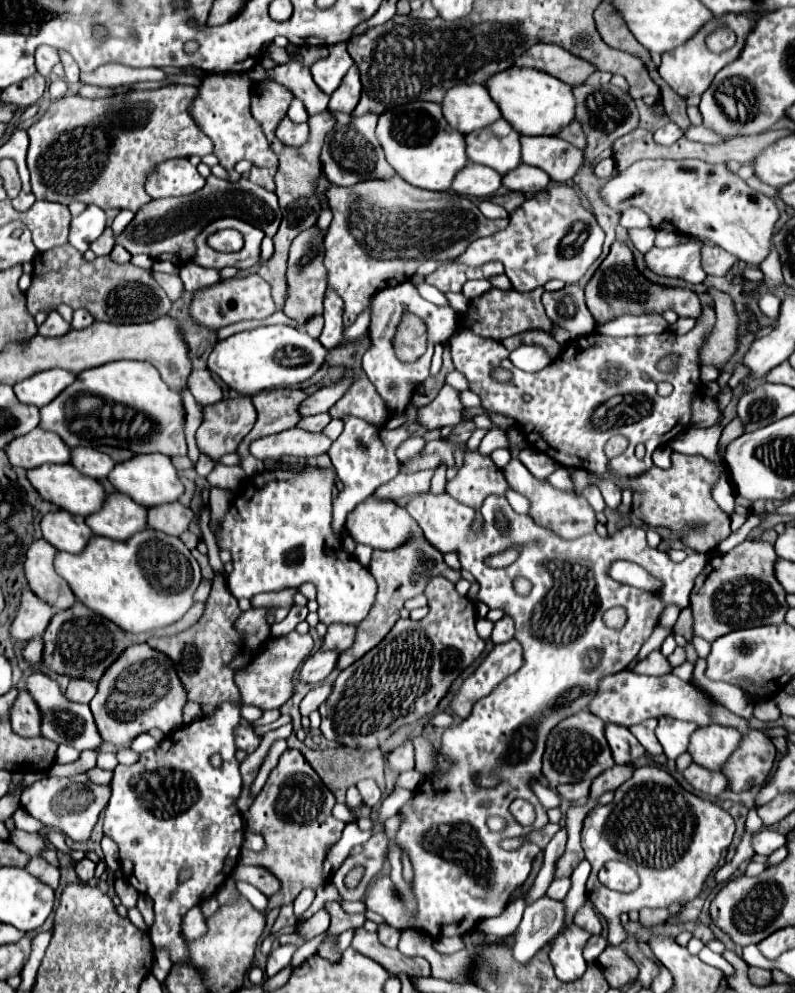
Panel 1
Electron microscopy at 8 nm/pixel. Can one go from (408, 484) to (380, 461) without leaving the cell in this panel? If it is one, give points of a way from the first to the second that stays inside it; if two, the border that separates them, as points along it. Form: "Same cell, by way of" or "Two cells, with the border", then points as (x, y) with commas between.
Two cells, with the border (372, 497), (372, 494), (375, 493), (375, 491), (381, 485), (388, 483), (389, 481), (391, 481), (391, 479), (394, 479), (398, 474), (400, 474)

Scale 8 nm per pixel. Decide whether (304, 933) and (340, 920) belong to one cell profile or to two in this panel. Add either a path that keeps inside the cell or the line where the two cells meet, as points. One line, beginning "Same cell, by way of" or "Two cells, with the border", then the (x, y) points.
Two cells, with the border (323, 908), (330, 915), (330, 929), (326, 933)

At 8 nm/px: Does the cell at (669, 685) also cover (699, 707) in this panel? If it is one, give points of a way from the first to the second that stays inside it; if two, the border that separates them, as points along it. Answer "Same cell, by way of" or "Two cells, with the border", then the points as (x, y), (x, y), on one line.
Same cell, by way of (680, 699)

